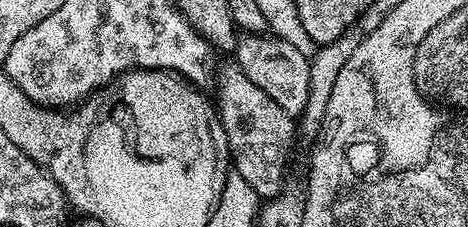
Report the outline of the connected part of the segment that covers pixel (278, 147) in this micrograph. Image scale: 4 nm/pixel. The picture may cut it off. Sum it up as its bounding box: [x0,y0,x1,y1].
[216,63,295,199]

